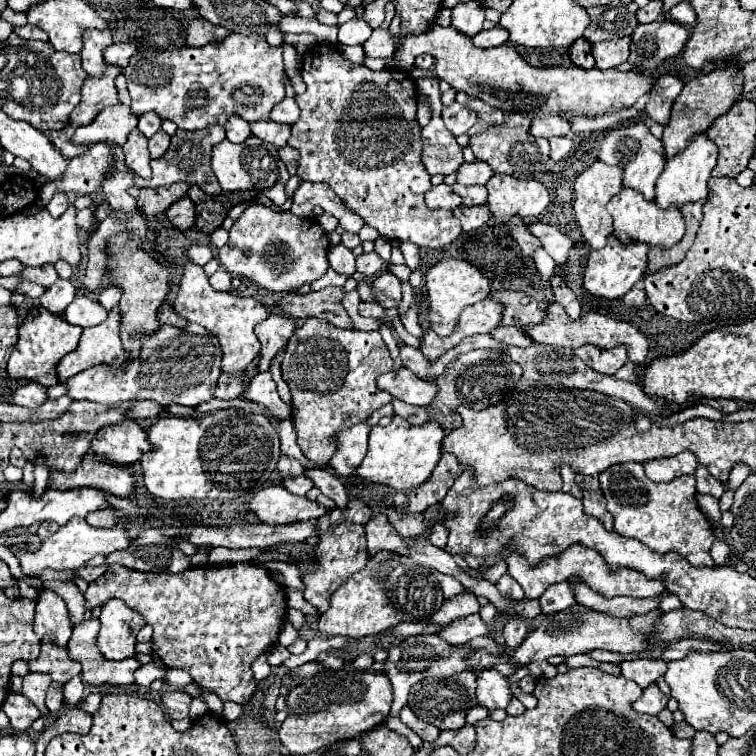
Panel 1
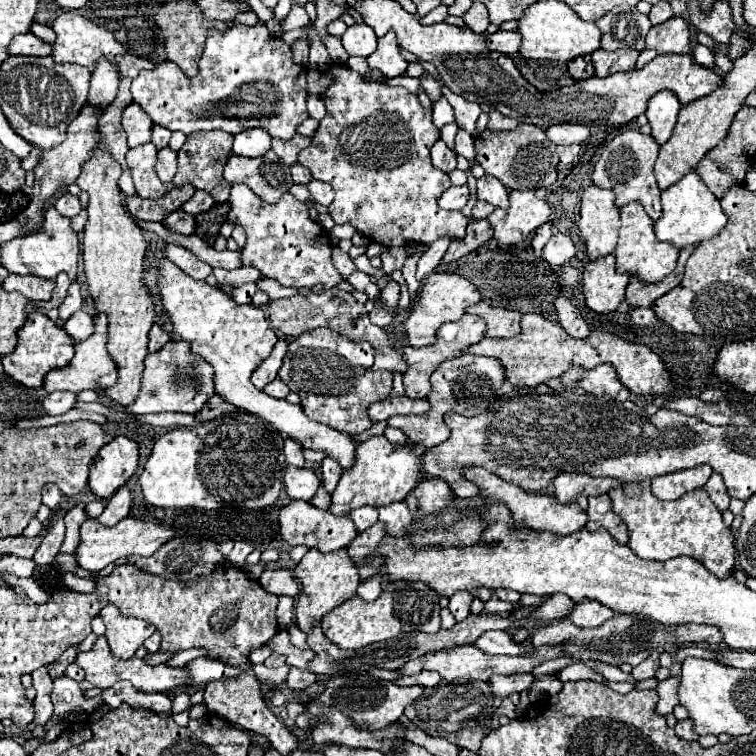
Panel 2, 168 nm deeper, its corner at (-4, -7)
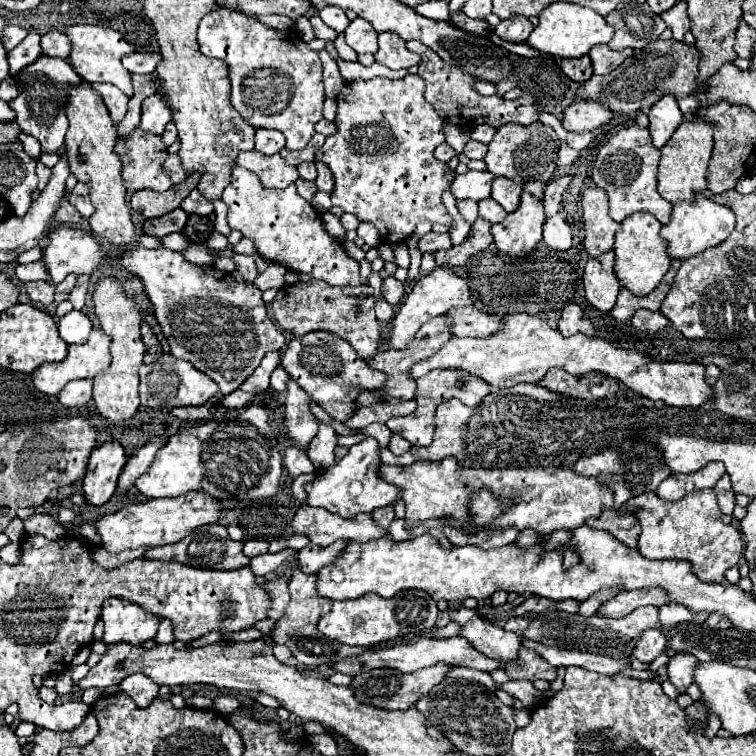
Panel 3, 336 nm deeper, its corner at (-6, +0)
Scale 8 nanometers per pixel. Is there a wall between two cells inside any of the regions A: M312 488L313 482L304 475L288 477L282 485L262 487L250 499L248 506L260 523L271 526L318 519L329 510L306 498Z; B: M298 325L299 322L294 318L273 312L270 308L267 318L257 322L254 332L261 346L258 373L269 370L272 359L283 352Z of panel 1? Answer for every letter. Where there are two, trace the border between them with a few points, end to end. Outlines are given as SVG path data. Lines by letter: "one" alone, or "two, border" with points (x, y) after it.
A: two, border (281, 485), (284, 485), (293, 493), (305, 497)
B: one

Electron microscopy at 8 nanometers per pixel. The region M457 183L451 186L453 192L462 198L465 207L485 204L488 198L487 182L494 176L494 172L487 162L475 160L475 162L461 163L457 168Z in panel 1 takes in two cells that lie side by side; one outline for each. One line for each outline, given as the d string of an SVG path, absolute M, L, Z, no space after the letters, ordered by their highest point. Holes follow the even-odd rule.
M475 160L475 162L463 161L456 171L457 183L465 186L487 185L487 182L495 174L487 162L482 162L482 160Z
M455 183L451 186L453 192L462 198L462 205L465 207L478 206L485 204L488 198L486 185L465 186Z

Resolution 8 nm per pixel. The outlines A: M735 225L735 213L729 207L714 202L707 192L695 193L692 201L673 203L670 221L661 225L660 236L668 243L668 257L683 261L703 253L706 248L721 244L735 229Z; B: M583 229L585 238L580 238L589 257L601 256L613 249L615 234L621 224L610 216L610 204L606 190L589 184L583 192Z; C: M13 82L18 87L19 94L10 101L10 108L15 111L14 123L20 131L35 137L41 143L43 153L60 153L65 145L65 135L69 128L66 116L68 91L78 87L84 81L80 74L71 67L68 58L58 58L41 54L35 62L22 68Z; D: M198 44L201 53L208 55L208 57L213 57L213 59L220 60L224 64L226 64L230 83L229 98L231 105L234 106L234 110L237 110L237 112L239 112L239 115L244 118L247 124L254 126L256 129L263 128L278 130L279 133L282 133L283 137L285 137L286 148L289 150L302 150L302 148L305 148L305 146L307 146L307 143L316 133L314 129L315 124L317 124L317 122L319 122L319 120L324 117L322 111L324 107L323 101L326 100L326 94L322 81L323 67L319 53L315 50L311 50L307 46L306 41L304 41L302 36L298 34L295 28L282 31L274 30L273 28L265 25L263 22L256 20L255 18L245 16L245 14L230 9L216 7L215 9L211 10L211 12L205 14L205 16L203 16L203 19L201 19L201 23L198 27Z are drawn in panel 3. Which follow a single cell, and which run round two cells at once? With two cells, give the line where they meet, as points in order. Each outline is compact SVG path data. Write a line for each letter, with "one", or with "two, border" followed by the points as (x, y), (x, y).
A: one
B: one
C: one
D: one

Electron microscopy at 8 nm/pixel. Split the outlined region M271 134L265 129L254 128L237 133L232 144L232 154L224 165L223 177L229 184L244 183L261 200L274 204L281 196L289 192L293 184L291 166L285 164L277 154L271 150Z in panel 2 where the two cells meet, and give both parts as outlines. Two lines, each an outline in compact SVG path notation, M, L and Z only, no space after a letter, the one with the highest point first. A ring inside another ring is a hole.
M247 129L234 136L232 154L242 157L261 157L271 150L272 139L274 138L265 129Z
M270 150L261 157L231 154L224 165L223 177L229 184L244 183L261 200L274 204L293 184L291 166Z

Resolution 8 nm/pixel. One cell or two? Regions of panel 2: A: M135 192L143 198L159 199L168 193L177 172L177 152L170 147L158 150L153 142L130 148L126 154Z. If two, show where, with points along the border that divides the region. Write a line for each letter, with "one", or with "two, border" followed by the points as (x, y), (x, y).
A: two, border (158, 150), (155, 171), (158, 178), (168, 187)

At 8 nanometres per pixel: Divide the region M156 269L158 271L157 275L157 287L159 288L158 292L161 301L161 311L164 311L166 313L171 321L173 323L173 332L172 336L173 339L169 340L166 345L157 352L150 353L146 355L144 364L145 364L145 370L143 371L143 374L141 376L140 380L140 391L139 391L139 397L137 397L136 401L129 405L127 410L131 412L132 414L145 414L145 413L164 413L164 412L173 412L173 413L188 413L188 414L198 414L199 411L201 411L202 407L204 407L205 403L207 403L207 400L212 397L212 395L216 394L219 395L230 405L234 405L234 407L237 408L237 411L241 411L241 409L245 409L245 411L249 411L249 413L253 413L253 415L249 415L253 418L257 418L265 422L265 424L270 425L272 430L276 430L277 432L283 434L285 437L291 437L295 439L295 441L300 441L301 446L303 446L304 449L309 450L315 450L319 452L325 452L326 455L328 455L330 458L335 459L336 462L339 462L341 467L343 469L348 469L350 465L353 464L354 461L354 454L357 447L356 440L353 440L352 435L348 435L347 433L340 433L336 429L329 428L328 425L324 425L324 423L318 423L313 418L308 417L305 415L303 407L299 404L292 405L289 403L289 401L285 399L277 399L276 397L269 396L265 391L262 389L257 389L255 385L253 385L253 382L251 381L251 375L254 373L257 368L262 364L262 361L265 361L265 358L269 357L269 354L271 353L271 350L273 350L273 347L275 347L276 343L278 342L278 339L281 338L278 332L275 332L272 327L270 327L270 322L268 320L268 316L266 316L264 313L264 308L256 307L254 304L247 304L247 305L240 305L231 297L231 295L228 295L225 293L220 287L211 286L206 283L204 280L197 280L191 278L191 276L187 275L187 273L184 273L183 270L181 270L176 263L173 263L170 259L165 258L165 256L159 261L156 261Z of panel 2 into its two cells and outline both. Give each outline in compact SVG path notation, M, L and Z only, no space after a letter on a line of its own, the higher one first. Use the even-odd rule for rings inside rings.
M165 256L159 261L156 261L157 275L157 287L161 301L161 311L166 313L173 323L172 336L174 340L179 340L190 346L190 352L193 352L196 356L201 357L206 364L211 365L214 369L214 389L215 394L219 395L230 405L234 405L237 411L245 409L253 415L249 415L253 418L257 418L270 425L272 430L283 434L285 437L291 437L295 441L300 441L301 446L304 449L315 450L319 452L325 452L330 458L339 462L343 469L348 469L353 464L354 454L357 447L356 440L353 440L352 435L347 433L340 433L336 429L329 428L324 423L318 423L313 418L305 415L303 407L299 404L292 405L285 399L277 399L276 397L269 396L262 389L257 389L251 381L251 375L257 368L265 361L265 358L269 357L271 350L275 347L278 339L281 338L278 332L275 332L270 327L268 316L264 313L264 308L256 307L254 304L240 305L231 297L225 293L220 287L211 286L204 280L197 280L191 278L191 276L184 273L176 263L173 263Z
M169 340L160 351L146 355L144 364L139 397L126 407L132 414L173 412L197 415L215 394L213 367L190 352L190 346L184 342Z

